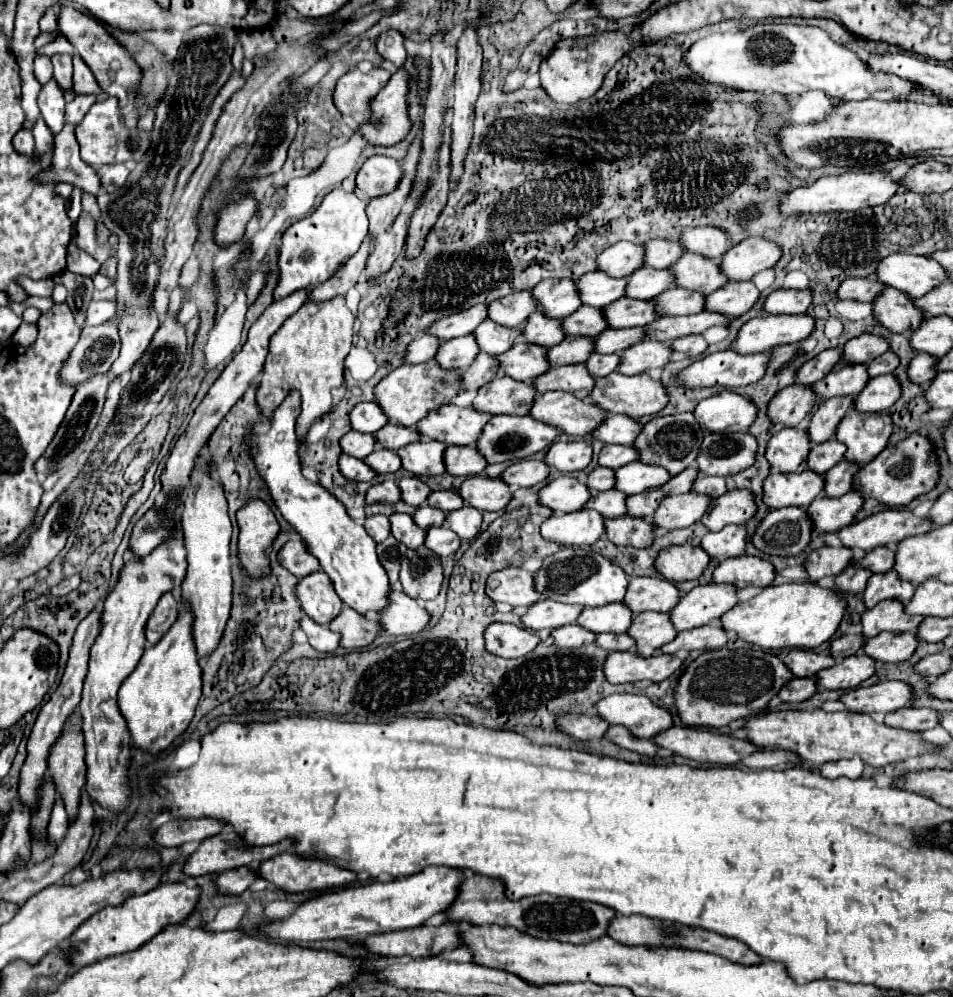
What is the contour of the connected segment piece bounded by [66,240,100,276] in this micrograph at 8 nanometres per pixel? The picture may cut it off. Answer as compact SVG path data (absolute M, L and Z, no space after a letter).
M72 240L68 246L68 258L66 258L66 268L74 274L86 274L86 276L94 276L100 268L100 264L84 250L80 250L76 246L76 242Z

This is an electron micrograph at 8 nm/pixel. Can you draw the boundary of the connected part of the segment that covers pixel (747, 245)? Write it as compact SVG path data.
M752 236L742 240L740 244L732 246L724 258L720 260L720 272L734 282L742 282L742 280L750 280L754 274L772 268L782 256L782 250L762 238L762 236Z

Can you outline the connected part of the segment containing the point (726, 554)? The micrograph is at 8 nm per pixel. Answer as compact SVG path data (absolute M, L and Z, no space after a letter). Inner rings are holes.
M724 526L718 532L708 532L700 540L700 548L712 558L732 558L744 554L746 548L746 528L744 526Z

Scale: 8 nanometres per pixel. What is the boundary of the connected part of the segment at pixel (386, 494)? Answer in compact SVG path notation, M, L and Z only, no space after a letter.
M394 480L376 484L366 492L366 504L378 504L378 502L388 502L388 504L400 502L400 488Z

